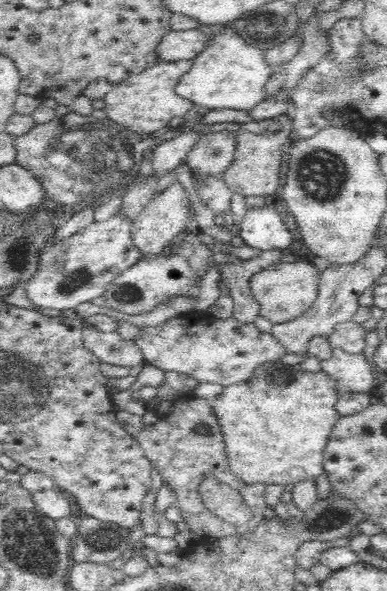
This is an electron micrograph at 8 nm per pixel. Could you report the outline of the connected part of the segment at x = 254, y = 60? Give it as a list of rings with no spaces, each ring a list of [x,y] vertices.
[[[224,24],[224,25],[200,25],[200,27],[197,30],[201,30],[203,34],[207,34],[209,36],[209,41],[207,41],[207,47],[193,59],[193,65],[191,65],[191,69],[177,81],[177,85],[175,85],[175,92],[177,92],[177,95],[179,97],[188,99],[189,101],[192,101],[194,105],[204,110],[205,108],[209,108],[211,110],[217,110],[217,109],[237,109],[239,111],[251,111],[255,105],[259,105],[261,101],[264,101],[266,99],[265,97],[265,85],[267,85],[267,81],[269,81],[269,77],[271,77],[272,69],[271,66],[266,62],[265,54],[262,49],[259,49],[259,47],[255,47],[254,45],[251,45],[250,43],[247,43],[231,26]]]

